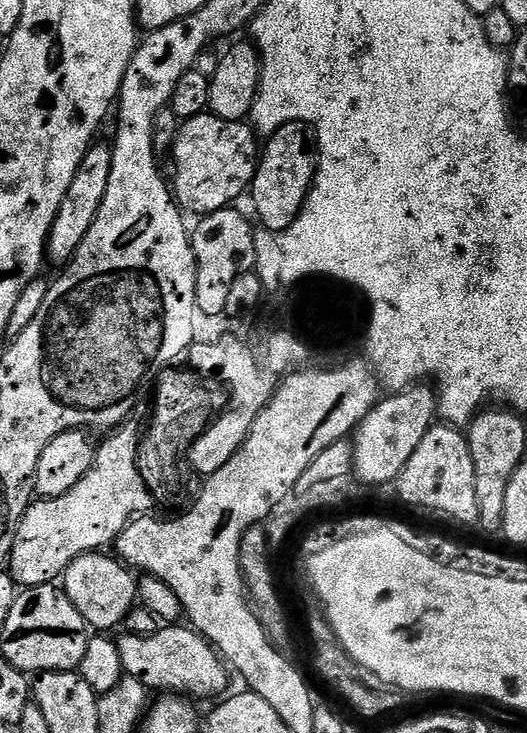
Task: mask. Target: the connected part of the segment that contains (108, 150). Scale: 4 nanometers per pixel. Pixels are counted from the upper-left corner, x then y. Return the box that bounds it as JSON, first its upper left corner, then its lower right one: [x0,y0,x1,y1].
[47,142,112,266]

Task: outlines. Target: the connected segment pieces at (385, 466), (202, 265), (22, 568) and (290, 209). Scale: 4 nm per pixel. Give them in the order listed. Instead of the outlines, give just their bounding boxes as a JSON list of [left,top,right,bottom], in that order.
[[354,386,438,486],[190,206,255,317],[6,422,154,589],[250,124,318,233]]

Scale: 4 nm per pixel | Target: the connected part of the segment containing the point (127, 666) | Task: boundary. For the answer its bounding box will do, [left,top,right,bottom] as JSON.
[115,626,229,698]

